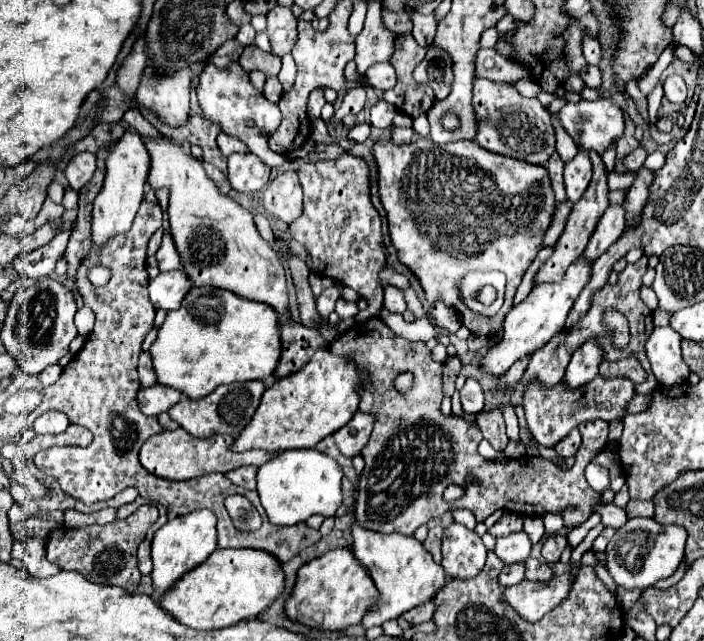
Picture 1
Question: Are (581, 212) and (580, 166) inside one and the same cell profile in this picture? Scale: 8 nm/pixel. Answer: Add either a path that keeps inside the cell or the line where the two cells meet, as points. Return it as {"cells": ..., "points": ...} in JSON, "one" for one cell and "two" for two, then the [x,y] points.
{"cells":"two","points":[[573,203],[582,199],[592,179],[592,163],[589,153]]}

